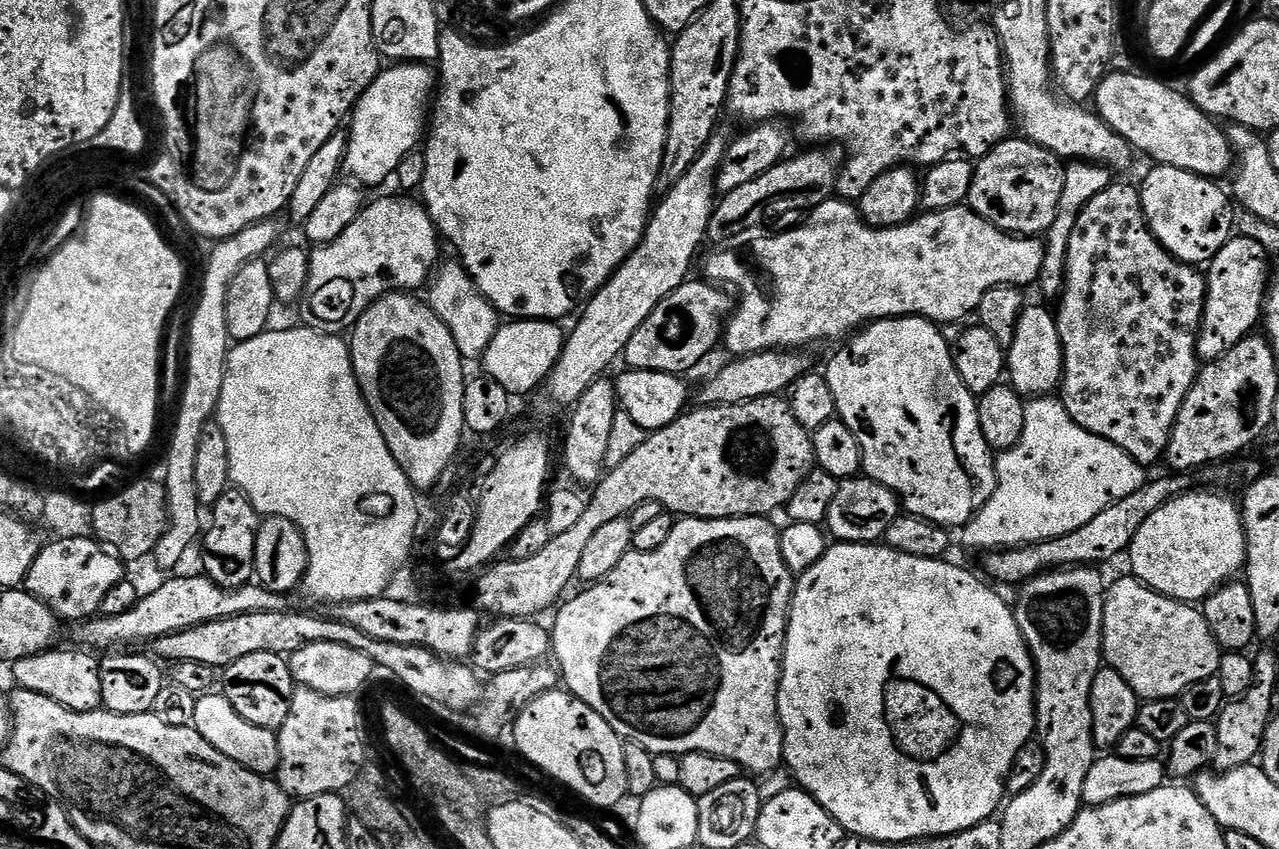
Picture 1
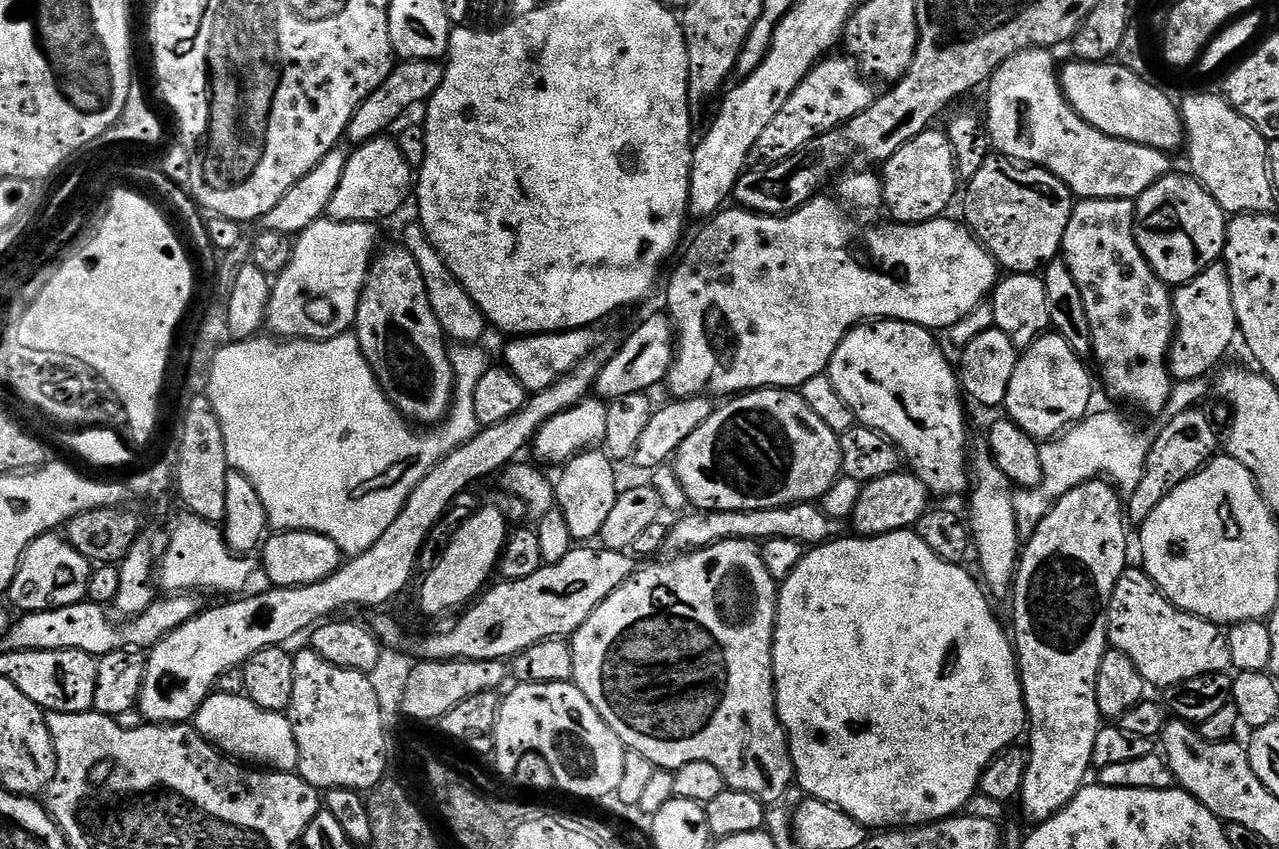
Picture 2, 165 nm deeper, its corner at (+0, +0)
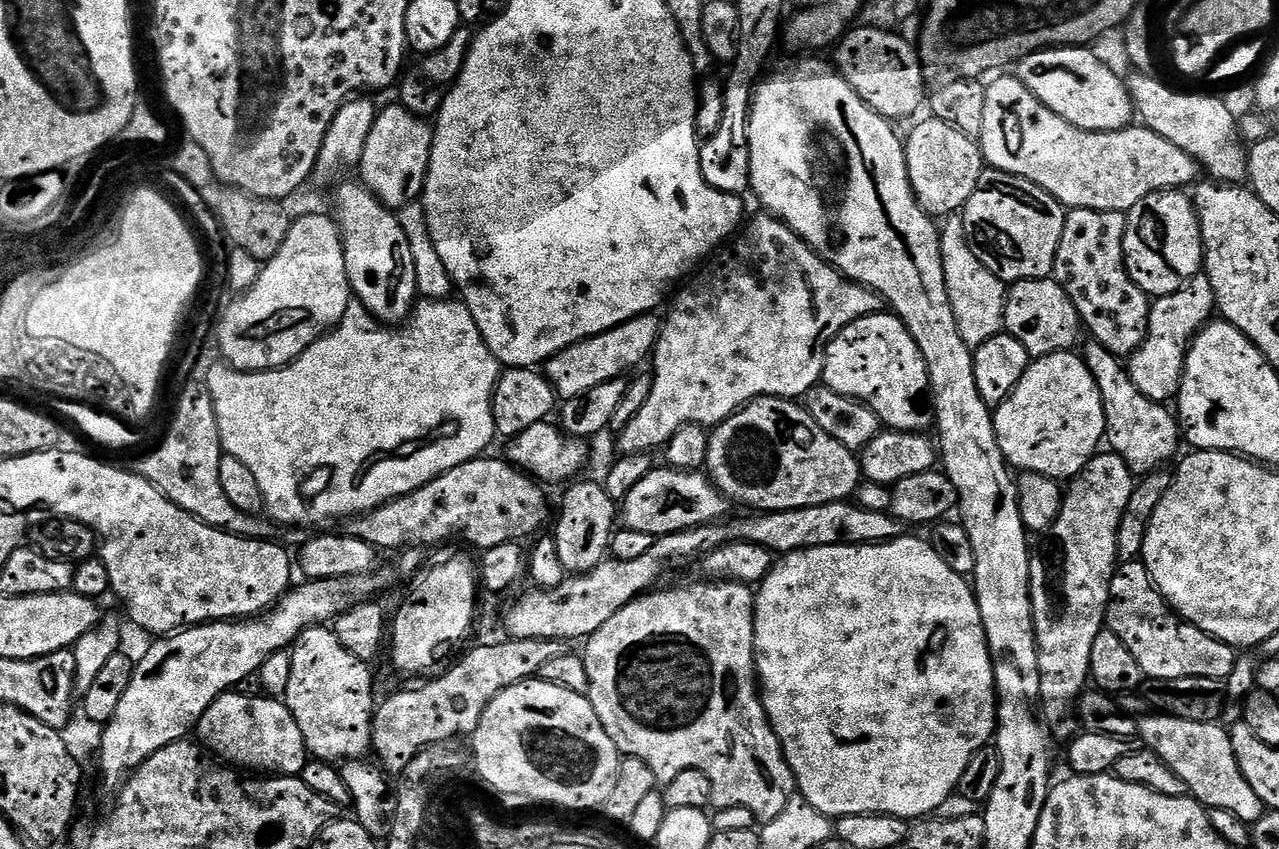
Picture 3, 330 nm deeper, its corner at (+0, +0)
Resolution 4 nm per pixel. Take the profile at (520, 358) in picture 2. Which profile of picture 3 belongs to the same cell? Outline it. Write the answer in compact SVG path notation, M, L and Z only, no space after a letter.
M656 314L635 316L625 324L619 324L602 334L566 346L566 350L554 354L546 361L542 371L561 401L579 401L587 396L590 390L594 390L594 386L602 386L602 382L627 377L633 370L639 369L643 365L640 363L647 356L649 359L656 351L661 323L661 317Z

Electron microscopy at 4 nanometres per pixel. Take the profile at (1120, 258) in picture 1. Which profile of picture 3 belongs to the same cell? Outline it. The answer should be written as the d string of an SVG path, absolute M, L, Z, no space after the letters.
M1073 208L1064 217L1062 242L1054 278L1074 302L1083 327L1114 355L1127 358L1142 346L1148 333L1150 297L1132 281L1124 265L1124 231L1127 215L1089 208Z

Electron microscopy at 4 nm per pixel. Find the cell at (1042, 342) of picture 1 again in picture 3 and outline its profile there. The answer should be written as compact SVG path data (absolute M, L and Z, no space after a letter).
M1075 351L1055 352L1049 356L1035 357L1029 363L1026 374L1022 374L1022 382L1014 386L1010 398L995 405L992 425L1004 459L1013 469L1042 474L1046 478L1061 482L1075 478L1089 464L1092 457L1097 455L1098 449L1106 440L1102 394L1098 394L1098 386L1086 366L1083 355Z

